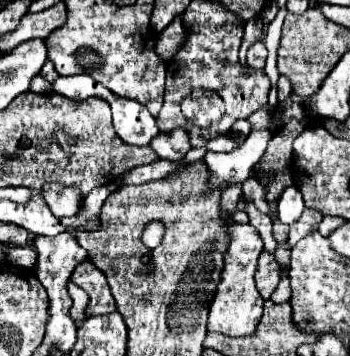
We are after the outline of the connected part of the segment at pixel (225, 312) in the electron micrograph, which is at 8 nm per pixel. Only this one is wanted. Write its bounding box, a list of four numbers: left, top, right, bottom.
[207,219,263,337]

